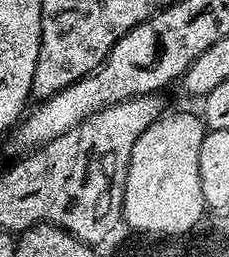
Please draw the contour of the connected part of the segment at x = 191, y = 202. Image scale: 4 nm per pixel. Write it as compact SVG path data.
M164 113L162 117L149 124L148 128L140 133L139 138L132 147L135 149L135 158L131 161L129 170L128 186L128 214L127 219L135 222L136 228L146 228L147 230L183 230L184 224L190 224L195 214L203 214L199 211L201 201L201 176L197 168L197 155L201 152L201 140L205 133L205 123L198 113L195 114L170 114Z

